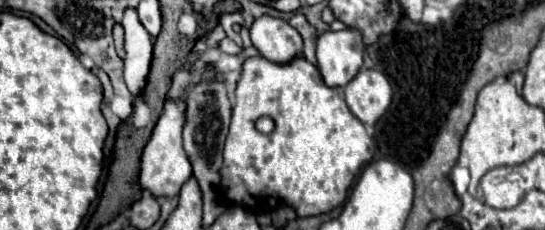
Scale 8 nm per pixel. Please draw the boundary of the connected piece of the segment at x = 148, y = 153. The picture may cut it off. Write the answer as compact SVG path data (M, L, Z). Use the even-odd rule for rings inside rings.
M166 99L162 115L158 117L152 135L142 151L142 167L140 167L140 185L148 189L156 197L174 197L180 193L182 185L190 179L190 161L182 147L182 129L186 123L186 101Z

